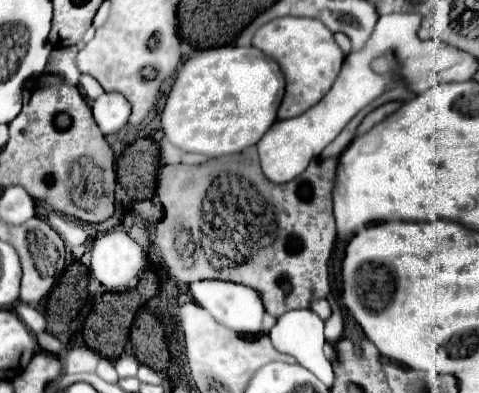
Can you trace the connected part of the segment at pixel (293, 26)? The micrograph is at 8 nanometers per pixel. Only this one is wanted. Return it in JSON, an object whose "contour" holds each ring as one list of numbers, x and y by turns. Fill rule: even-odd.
{"contour":[[295,16,275,18,257,30,253,46,269,54,285,74,287,92,277,114,279,120,301,116,311,106,315,106,333,86,345,58,333,38,333,32,313,18,295,18]]}

